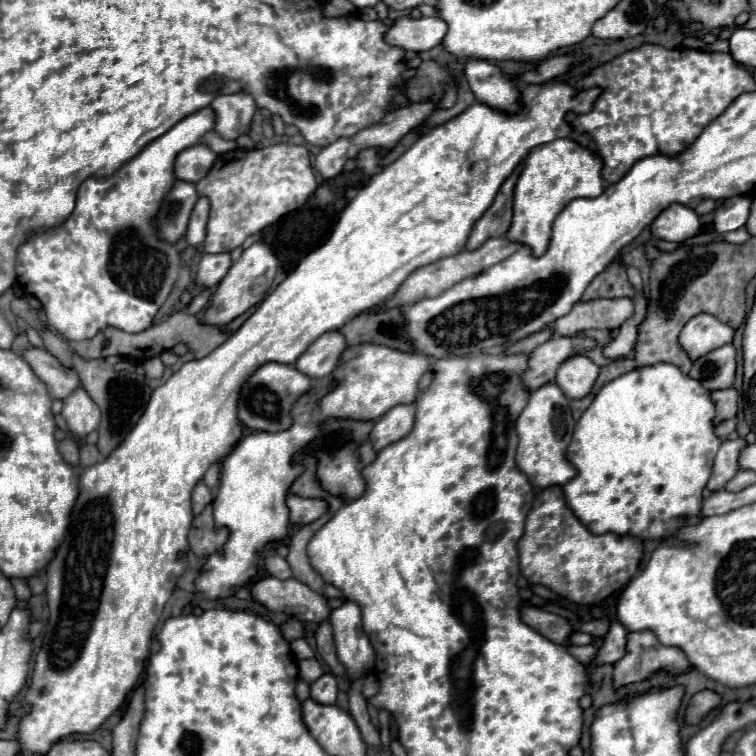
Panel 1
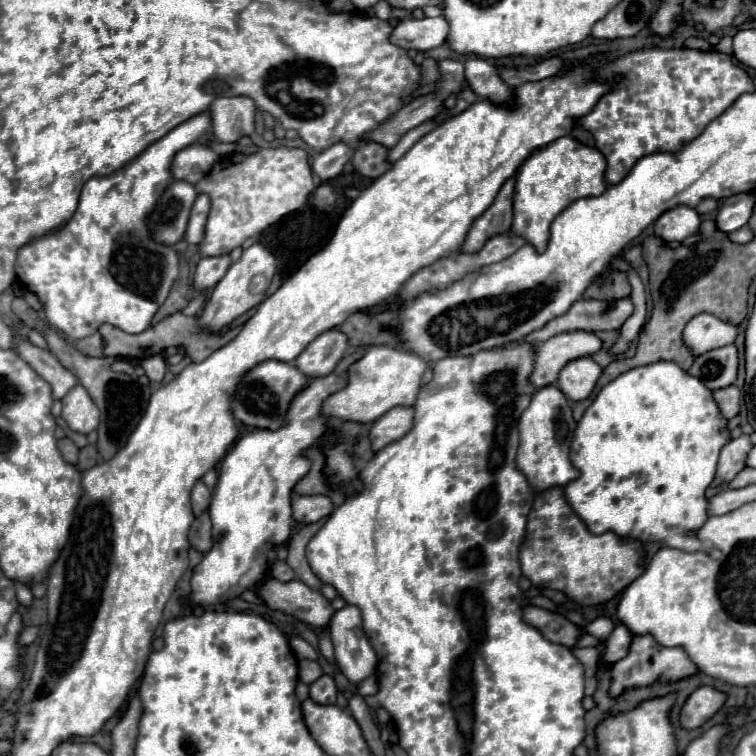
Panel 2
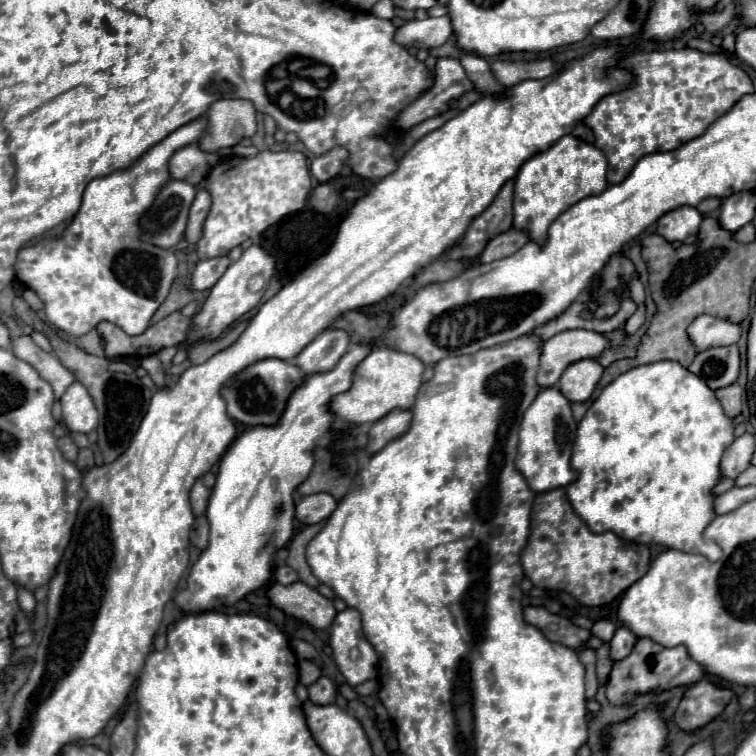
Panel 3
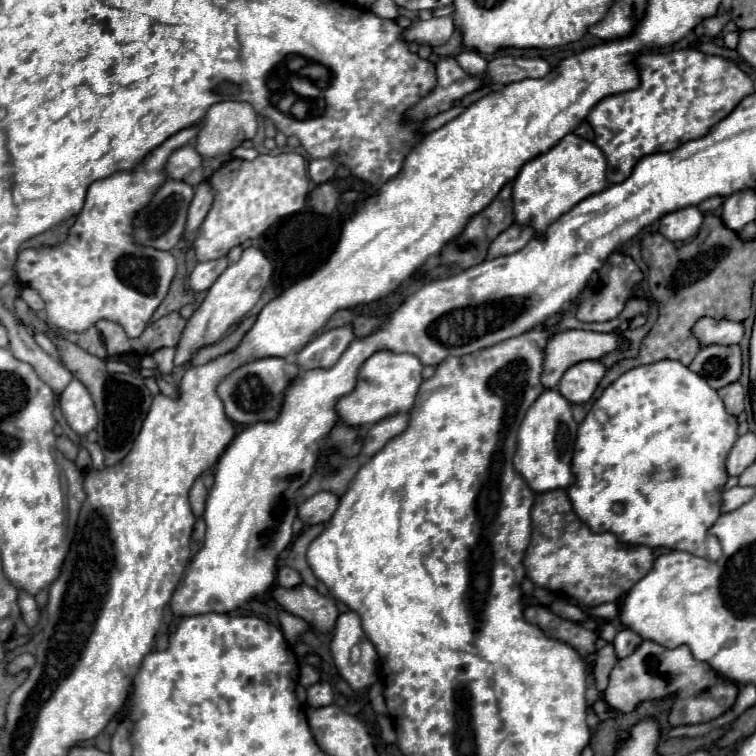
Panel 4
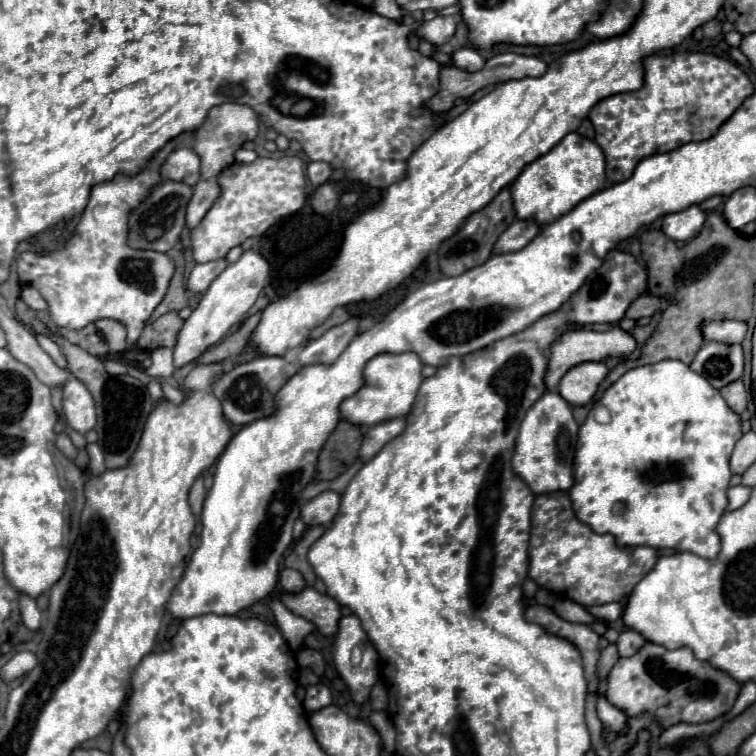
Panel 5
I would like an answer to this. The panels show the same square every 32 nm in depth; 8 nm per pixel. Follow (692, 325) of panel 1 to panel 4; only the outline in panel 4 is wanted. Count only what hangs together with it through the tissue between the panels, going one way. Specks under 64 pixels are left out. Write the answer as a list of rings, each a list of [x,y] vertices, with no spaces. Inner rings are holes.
[[[700,318],[692,326],[692,334],[696,336],[700,346],[710,346],[710,344],[738,344],[744,334],[744,326],[740,322],[732,320],[714,320],[714,318]]]

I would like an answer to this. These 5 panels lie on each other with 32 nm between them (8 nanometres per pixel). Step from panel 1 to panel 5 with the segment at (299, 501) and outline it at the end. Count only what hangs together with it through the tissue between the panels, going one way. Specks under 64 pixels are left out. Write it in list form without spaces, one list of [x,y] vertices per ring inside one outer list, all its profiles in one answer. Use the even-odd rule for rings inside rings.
[[[322,492],[310,502],[306,502],[300,510],[300,518],[306,526],[328,526],[336,516],[340,506],[340,494],[336,492]]]

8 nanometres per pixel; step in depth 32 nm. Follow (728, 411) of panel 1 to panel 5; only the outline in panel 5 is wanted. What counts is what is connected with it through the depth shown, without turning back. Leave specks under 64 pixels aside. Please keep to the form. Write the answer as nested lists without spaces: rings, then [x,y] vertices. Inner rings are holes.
[[[736,380],[736,382],[720,388],[720,394],[722,394],[722,398],[726,400],[726,404],[728,404],[728,408],[732,412],[742,414],[746,410],[746,398],[748,398],[748,394],[746,394],[746,388],[744,388],[742,380]]]

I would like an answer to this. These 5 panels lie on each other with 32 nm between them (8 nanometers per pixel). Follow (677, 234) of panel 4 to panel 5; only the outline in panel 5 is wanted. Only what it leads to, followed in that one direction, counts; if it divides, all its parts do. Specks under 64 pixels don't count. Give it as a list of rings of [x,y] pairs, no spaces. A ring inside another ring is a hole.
[[[690,206],[682,212],[666,214],[662,220],[662,232],[674,242],[686,242],[694,238],[706,220],[706,212],[698,206]]]

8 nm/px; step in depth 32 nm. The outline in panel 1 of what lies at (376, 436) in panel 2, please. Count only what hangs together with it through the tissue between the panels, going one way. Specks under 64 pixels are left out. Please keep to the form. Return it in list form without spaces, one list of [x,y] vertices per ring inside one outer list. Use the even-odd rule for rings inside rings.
[[[398,404],[396,408],[388,410],[374,426],[370,432],[370,442],[376,452],[386,448],[392,442],[402,440],[406,434],[412,432],[414,426],[414,414],[416,414],[416,404]]]

